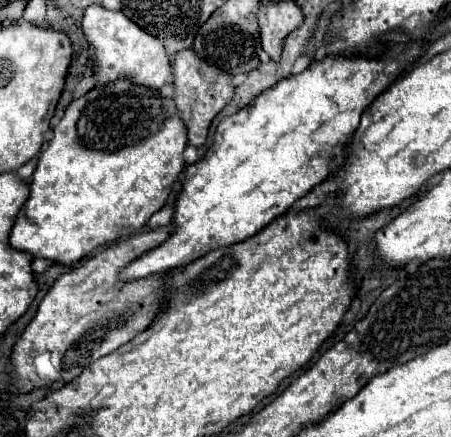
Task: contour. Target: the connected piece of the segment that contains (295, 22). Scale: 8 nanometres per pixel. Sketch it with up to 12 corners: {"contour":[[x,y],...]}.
{"contour":[[294,2],[258,10],[264,52],[278,60],[282,40],[304,20]]}

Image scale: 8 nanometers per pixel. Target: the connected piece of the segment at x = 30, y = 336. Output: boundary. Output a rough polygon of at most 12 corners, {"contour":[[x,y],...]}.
{"contour":[[172,226],[134,234],[46,292],[12,348],[10,392],[66,384],[154,316],[168,274],[118,272]]}

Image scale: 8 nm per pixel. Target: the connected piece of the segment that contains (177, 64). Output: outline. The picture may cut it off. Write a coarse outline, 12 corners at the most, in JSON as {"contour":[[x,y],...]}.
{"contour":[[194,50],[172,60],[174,102],[202,146],[232,100],[232,78]]}

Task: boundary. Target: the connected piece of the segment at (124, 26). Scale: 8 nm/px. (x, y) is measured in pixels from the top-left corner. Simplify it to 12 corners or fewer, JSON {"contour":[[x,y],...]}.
{"contour":[[88,6],[96,86],[114,80],[160,90],[170,58],[122,12]]}

